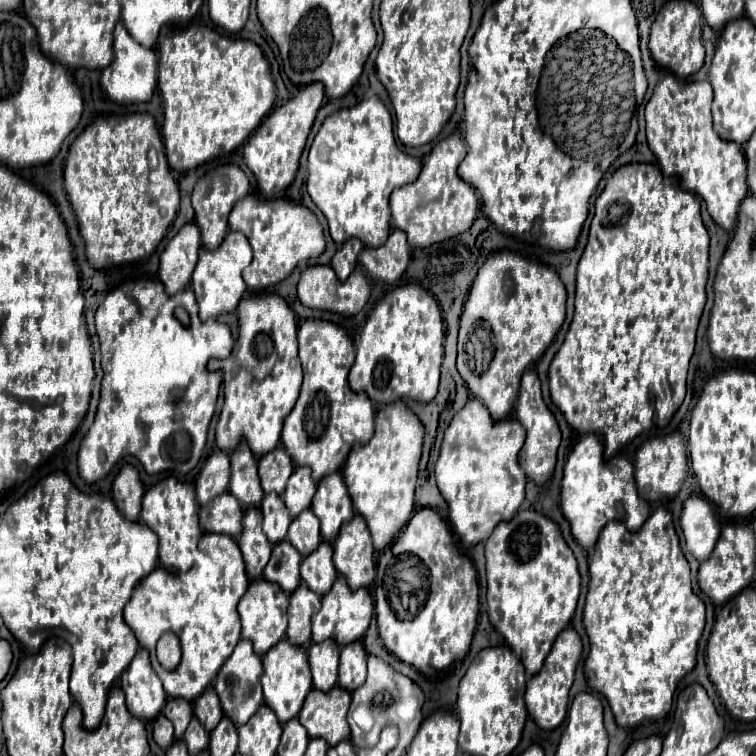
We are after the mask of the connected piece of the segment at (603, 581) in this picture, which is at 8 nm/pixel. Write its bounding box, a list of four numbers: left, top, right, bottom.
[584,506,704,726]

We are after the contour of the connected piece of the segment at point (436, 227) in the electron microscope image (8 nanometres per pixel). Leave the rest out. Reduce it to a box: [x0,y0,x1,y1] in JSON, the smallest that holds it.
[390,132,478,248]

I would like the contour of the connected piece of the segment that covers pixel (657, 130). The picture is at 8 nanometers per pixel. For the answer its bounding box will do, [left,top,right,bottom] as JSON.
[646,74,748,230]

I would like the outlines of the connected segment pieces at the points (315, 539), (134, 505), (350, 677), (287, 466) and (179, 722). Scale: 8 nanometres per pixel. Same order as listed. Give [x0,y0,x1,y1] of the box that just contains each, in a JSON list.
[[288,508,322,556],[112,464,144,522],[338,642,366,692],[258,446,294,494],[162,698,192,738]]

